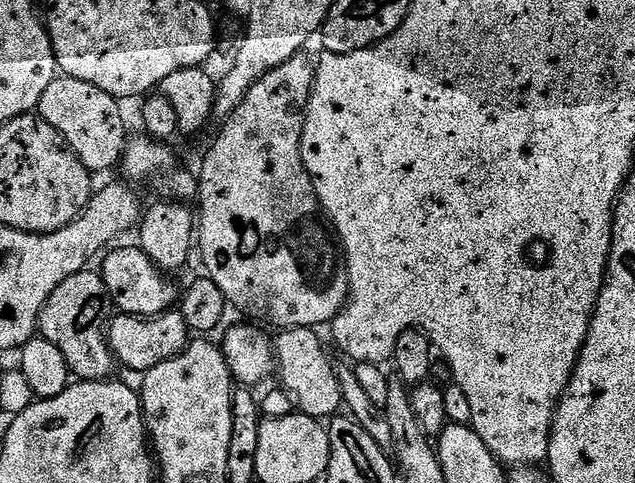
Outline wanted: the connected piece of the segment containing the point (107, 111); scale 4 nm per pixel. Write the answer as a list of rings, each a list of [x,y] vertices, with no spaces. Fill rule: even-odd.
[[[56,76],[45,88],[45,96],[41,96],[37,107],[39,117],[43,118],[66,140],[67,146],[92,172],[111,170],[123,160],[123,149],[127,147],[129,133],[123,123],[123,114],[119,111],[120,99],[109,92],[101,92],[101,88],[93,88],[93,84],[85,84],[85,80],[77,80],[66,76]]]

